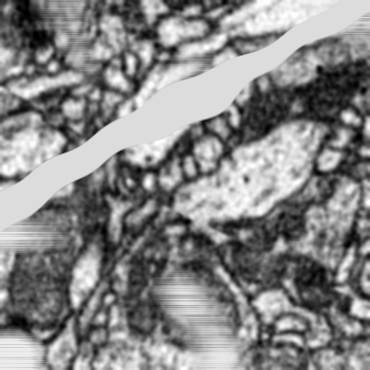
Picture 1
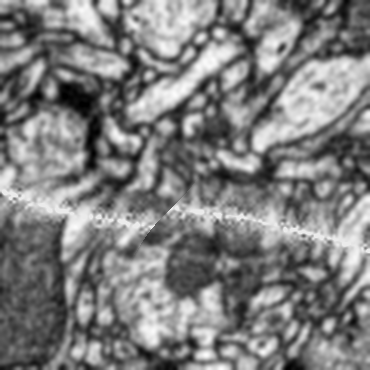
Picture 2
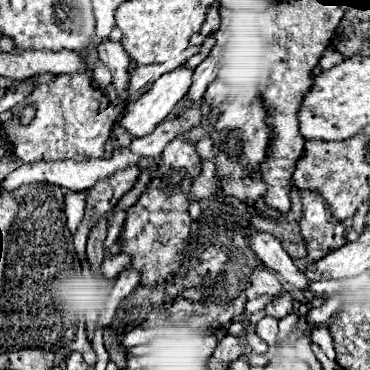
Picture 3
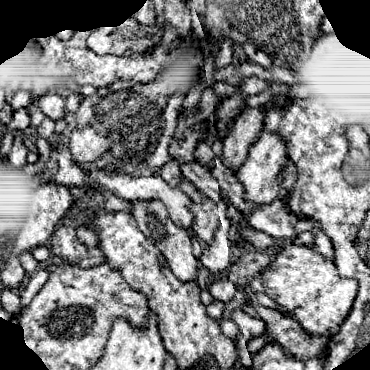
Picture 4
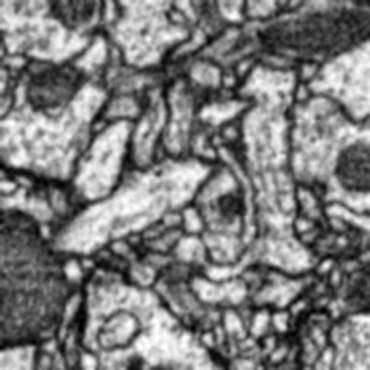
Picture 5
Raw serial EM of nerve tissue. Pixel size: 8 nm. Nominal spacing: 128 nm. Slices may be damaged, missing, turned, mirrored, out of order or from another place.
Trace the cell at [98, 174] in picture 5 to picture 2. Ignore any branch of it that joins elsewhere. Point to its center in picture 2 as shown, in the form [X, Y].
[167, 93]

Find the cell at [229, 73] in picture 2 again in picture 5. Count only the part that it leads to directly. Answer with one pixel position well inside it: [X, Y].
[230, 4]

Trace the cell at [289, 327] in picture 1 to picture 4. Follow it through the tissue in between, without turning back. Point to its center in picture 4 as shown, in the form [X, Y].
[86, 144]

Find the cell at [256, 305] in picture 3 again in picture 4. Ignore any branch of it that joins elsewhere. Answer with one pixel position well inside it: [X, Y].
[67, 174]

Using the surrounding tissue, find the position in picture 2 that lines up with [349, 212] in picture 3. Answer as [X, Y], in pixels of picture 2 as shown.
[328, 198]

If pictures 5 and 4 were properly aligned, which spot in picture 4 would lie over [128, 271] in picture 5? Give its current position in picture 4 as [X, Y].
[187, 95]

